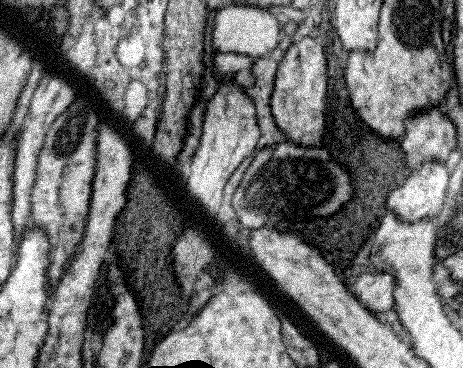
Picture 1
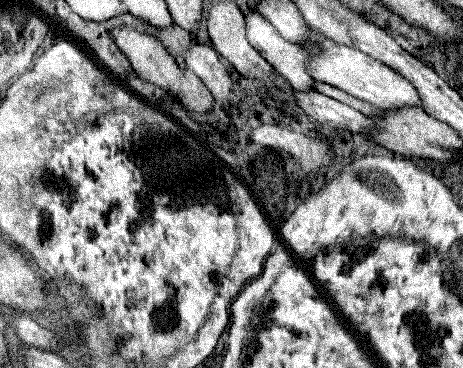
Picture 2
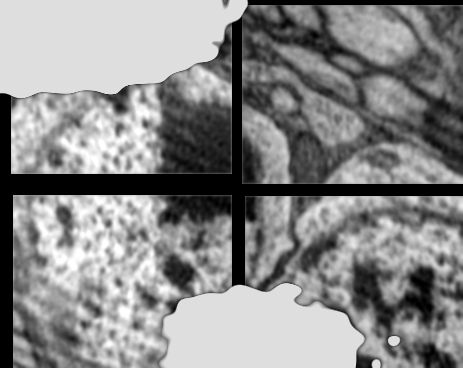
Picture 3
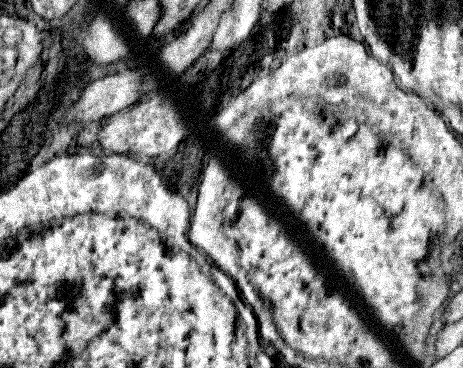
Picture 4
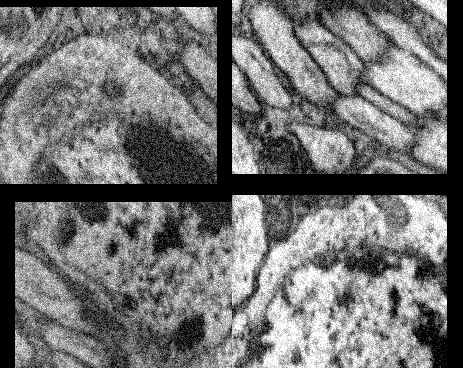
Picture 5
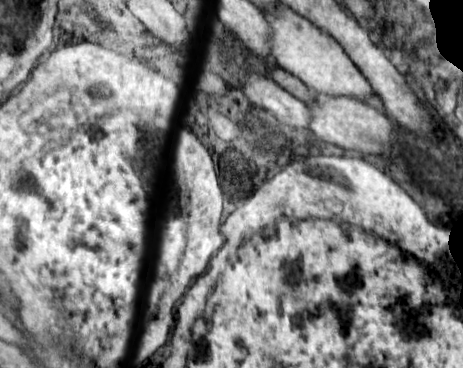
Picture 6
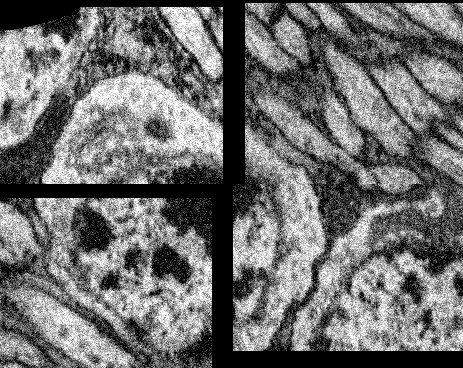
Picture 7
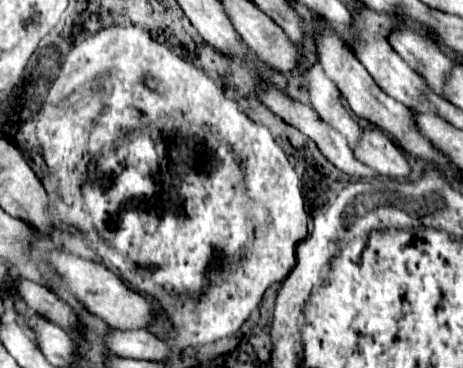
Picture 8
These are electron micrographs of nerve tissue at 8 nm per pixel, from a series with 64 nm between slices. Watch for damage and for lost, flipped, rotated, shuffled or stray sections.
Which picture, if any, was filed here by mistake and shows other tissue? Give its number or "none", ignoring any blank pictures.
1

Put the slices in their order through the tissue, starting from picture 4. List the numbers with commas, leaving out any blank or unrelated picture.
4, 3, 6, 2, 5, 7, 8

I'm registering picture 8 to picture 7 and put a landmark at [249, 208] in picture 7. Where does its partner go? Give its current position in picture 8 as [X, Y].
[227, 185]

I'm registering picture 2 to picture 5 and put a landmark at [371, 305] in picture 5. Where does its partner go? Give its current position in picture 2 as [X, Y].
[360, 301]

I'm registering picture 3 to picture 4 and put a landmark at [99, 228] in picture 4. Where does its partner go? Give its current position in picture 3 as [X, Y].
[382, 224]

